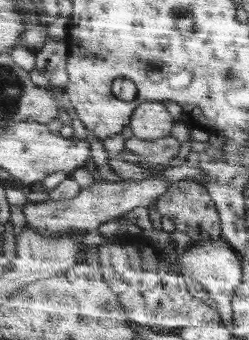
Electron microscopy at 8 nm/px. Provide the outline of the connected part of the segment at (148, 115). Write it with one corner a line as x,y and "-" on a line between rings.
145,102
134,113
131,126
138,138
160,140
171,136
176,121
163,102

